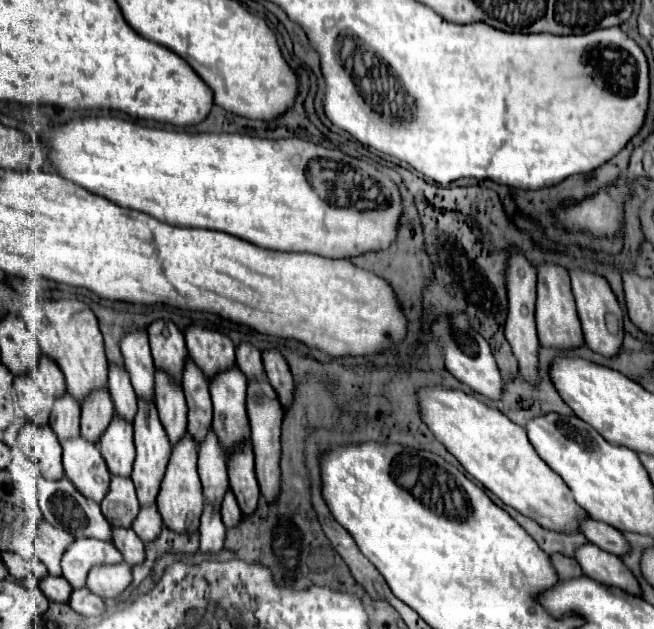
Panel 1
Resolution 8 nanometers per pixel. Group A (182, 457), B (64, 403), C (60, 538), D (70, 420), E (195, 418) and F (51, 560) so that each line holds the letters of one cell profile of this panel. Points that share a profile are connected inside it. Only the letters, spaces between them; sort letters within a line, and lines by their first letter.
A
B D
C F
E

